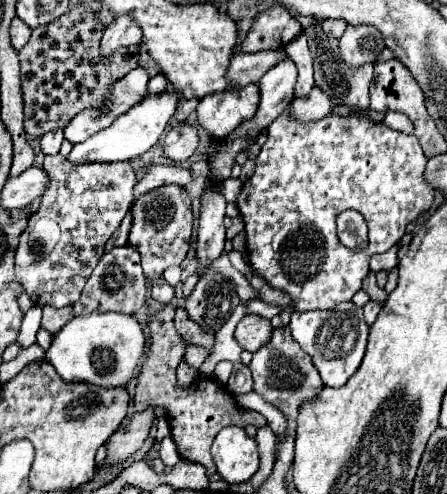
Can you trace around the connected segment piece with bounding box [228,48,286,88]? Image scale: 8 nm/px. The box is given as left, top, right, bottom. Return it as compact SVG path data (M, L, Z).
M264 50L254 54L236 54L230 62L228 80L234 84L234 88L242 88L248 84L258 82L270 68L274 68L280 60L286 58L286 52L280 50Z

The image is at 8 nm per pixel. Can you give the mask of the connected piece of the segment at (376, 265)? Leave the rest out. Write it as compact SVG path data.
M395 244L388 252L372 256L372 260L369 263L370 270L372 272L380 272L380 270L390 272L392 268L396 268L398 266L397 252L400 248L401 246L399 244Z

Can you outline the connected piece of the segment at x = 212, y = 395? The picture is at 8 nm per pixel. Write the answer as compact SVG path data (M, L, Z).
M166 304L162 306L160 312L156 312L154 316L148 318L148 328L150 328L150 348L146 354L146 360L140 366L140 374L138 374L138 384L136 384L136 394L134 394L134 408L136 412L146 410L148 406L152 406L152 400L156 406L162 406L166 410L168 416L168 424L170 424L170 436L176 444L176 450L180 454L180 458L190 460L190 462L198 462L206 468L206 476L212 478L212 456L210 456L210 446L216 438L216 434L226 428L226 426L264 426L266 418L254 410L242 410L232 392L228 390L226 384L220 384L218 380L214 380L212 376L204 378L200 376L196 382L192 382L190 386L180 386L176 380L176 368L182 362L188 342L176 332L174 328L174 320L172 320L172 312L174 306Z

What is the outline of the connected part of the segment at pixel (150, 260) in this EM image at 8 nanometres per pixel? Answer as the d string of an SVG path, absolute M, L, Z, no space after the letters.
M160 186L144 194L134 210L134 222L128 236L128 244L134 246L142 256L144 276L156 280L168 266L180 266L190 248L192 234L192 202L182 186Z

